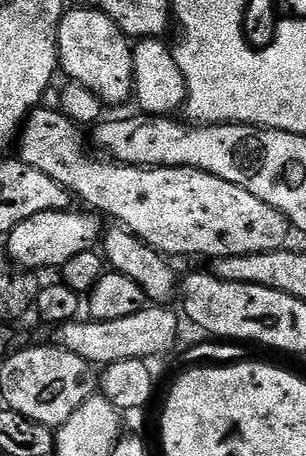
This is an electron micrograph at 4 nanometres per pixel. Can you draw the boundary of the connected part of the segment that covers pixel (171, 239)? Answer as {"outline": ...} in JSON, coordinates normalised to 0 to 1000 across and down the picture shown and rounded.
{"outline":[[[134,235],[108,239],[105,250],[95,252],[88,265],[82,265],[75,283],[65,285],[59,327],[62,318],[62,351],[85,355],[98,366],[111,366],[111,375],[137,375],[137,384],[163,384],[163,393],[176,393],[206,414],[222,417],[239,434],[261,439],[265,432],[265,436],[288,447],[278,452],[284,452],[291,461],[310,463],[317,469],[337,471],[343,478],[350,478],[346,474],[369,476],[369,480],[379,482],[369,487],[389,489],[402,500],[415,502],[422,511],[458,522],[461,529],[477,531],[493,546],[513,546],[526,559],[546,559],[552,566],[686,564],[683,568],[709,568],[745,561],[830,559],[833,555],[925,548],[931,539],[944,535],[938,529],[941,511],[948,513],[948,487],[928,478],[922,463],[882,454],[882,445],[856,445],[856,436],[840,436],[833,428],[817,428],[817,419],[804,419],[794,410],[771,408],[768,401],[739,401],[739,393],[712,393],[712,384],[686,384],[657,371],[624,371],[621,366],[516,366],[513,371],[467,371],[448,362],[392,362],[386,355],[363,349],[330,349],[281,316],[278,285],[265,281],[265,276],[242,272],[242,268],[235,268],[212,248],[196,246],[196,241],[150,241]]]}

